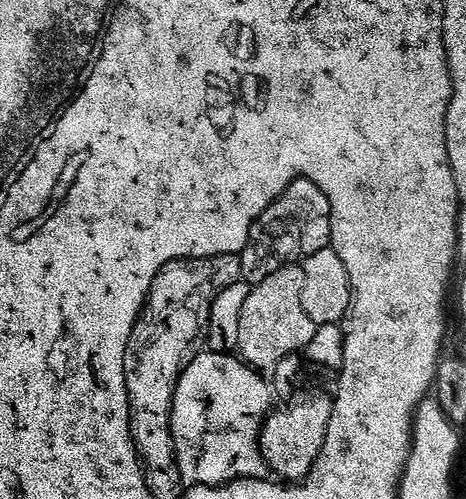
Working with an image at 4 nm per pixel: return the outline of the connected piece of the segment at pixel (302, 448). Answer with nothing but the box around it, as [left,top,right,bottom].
[264,388,329,477]

